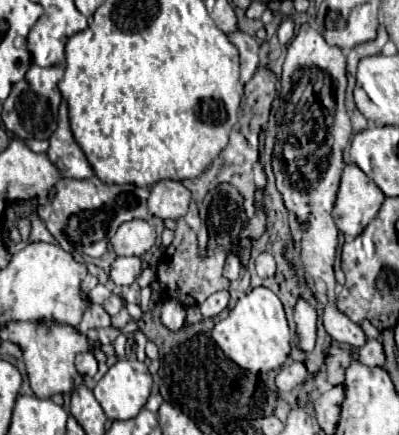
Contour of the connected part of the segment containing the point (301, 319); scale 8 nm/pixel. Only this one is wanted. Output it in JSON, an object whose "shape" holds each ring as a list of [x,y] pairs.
{"shape":[[[305,299],[297,303],[295,323],[297,323],[297,333],[299,333],[299,347],[303,351],[313,351],[315,331],[317,331],[317,313]]]}

